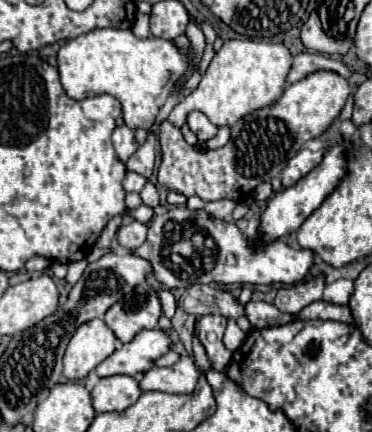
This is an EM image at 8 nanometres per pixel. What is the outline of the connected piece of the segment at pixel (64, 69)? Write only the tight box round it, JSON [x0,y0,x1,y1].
[58,29,188,177]

